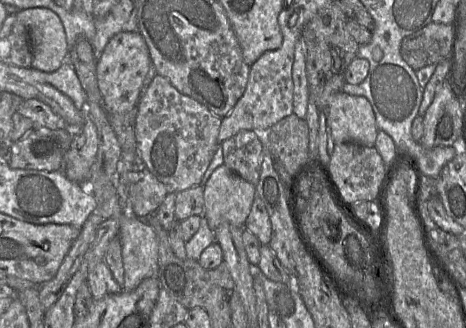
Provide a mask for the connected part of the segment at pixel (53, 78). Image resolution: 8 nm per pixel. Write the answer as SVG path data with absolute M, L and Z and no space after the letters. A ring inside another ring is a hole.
M69 54L65 62L54 72L44 72L35 69L34 76L45 83L55 87L57 90L68 96L80 111L85 111L87 107L87 95L75 72Z

